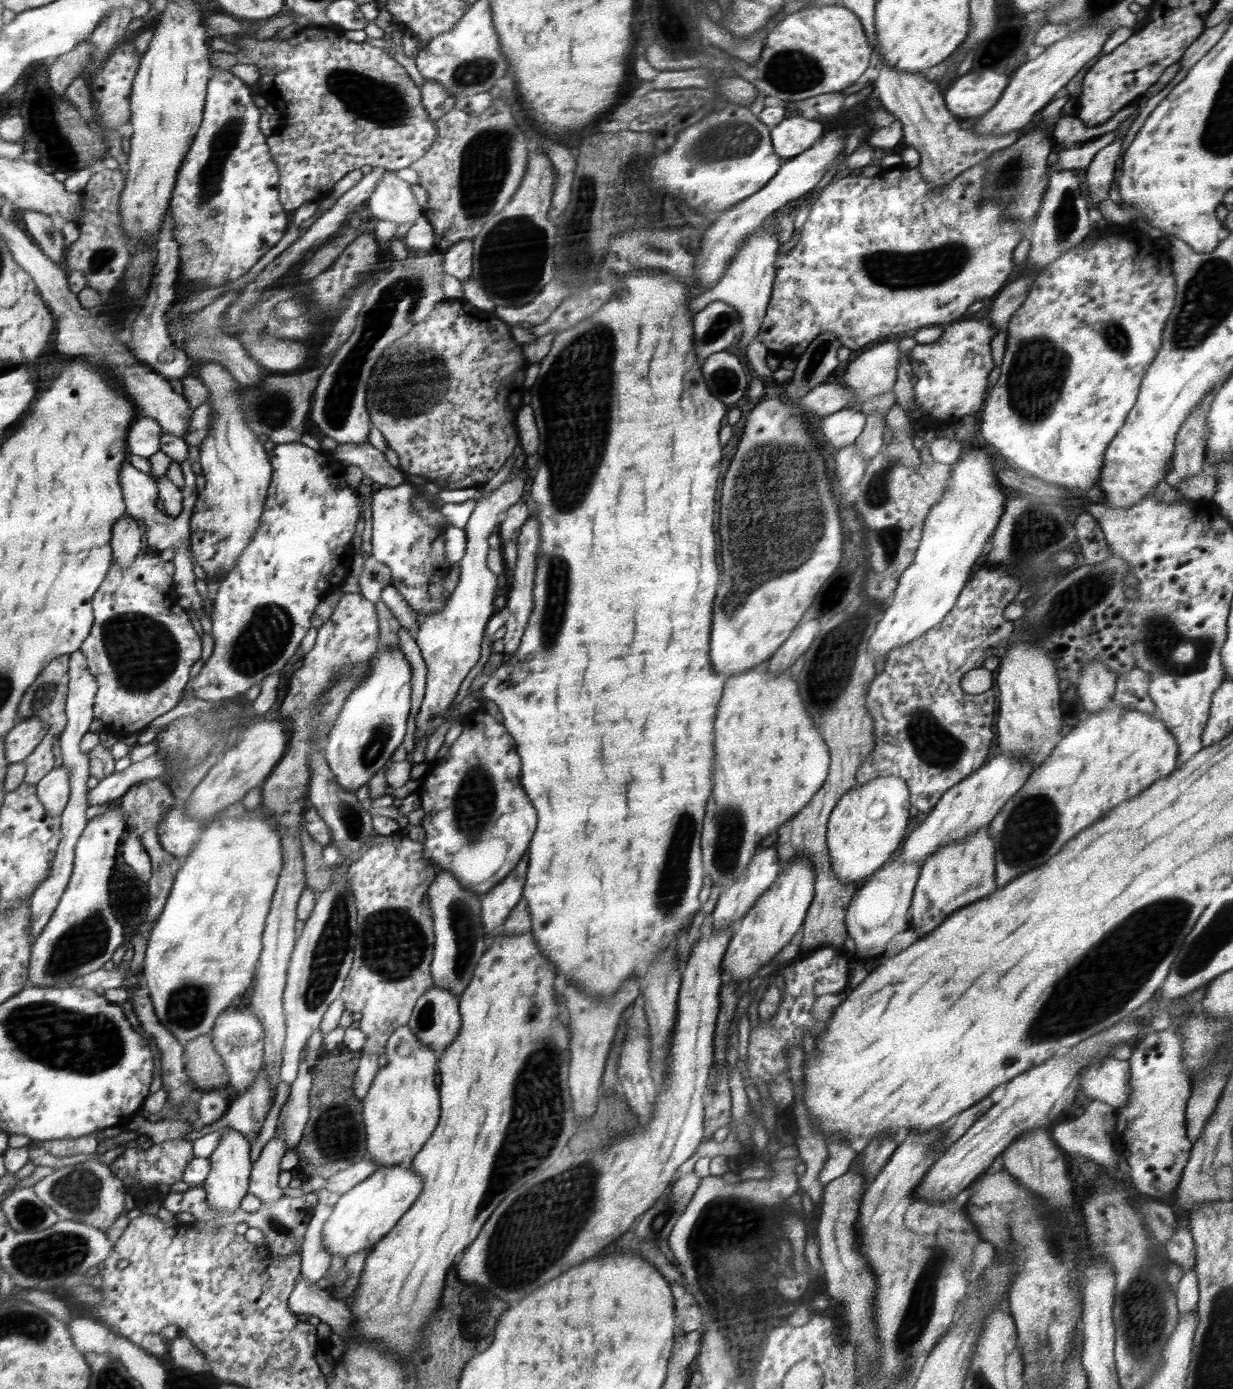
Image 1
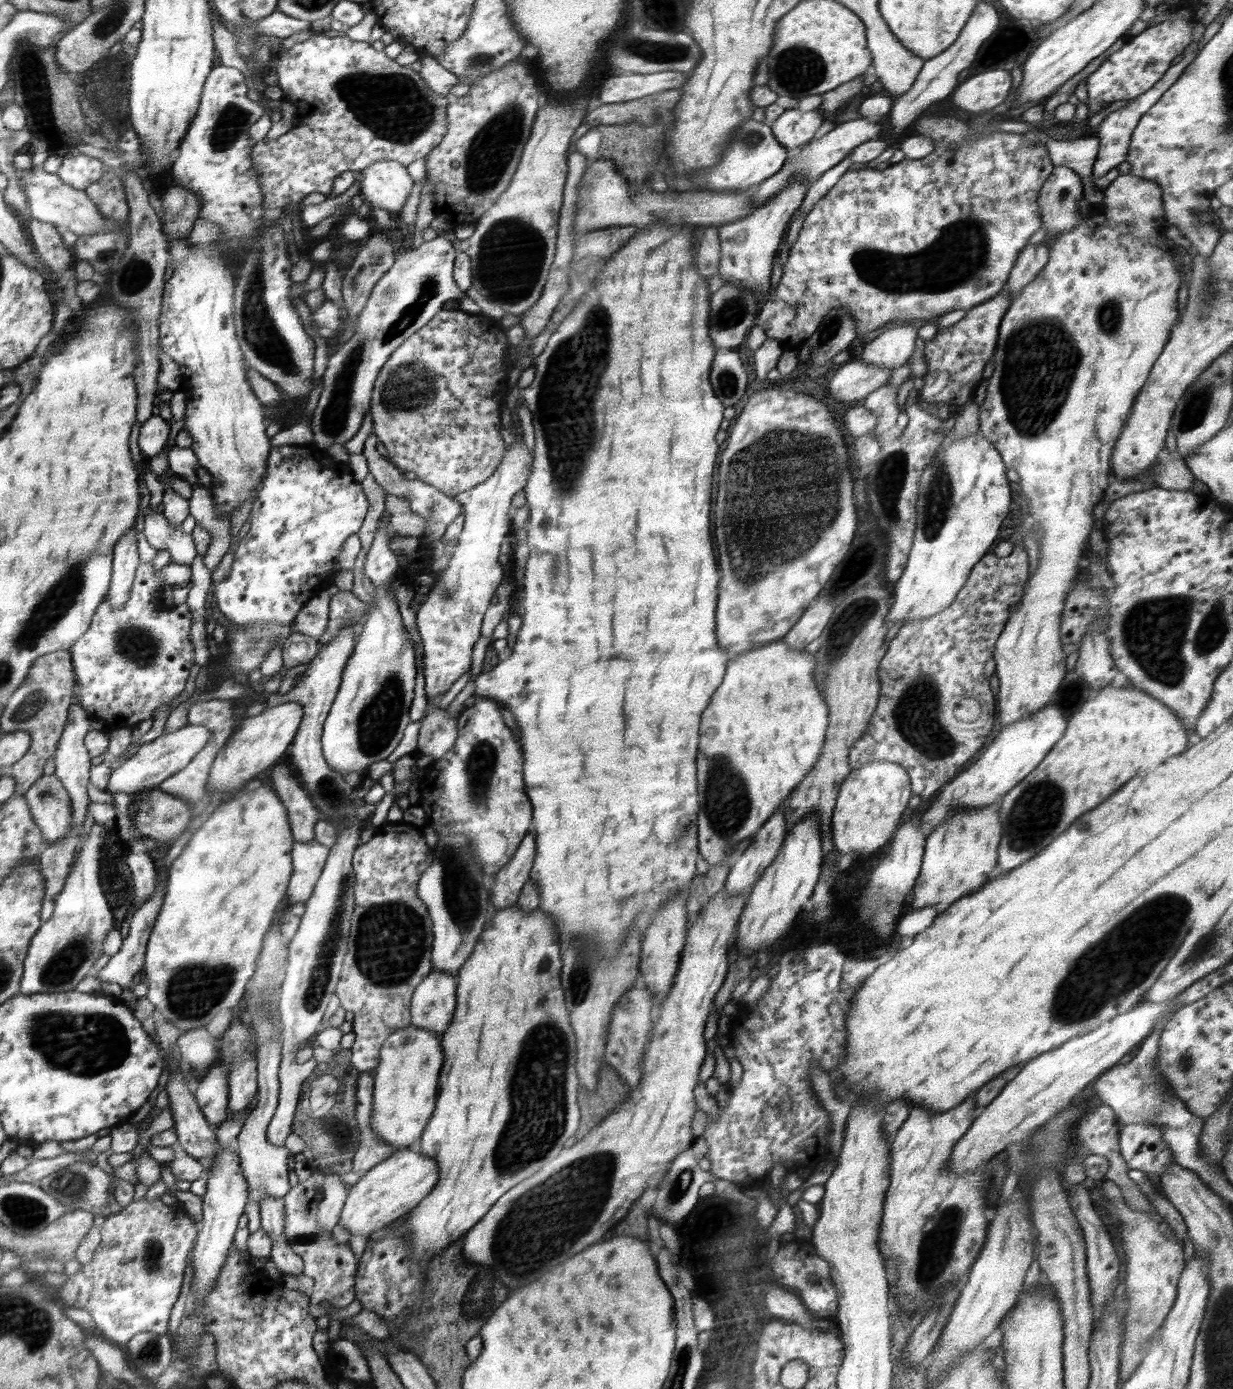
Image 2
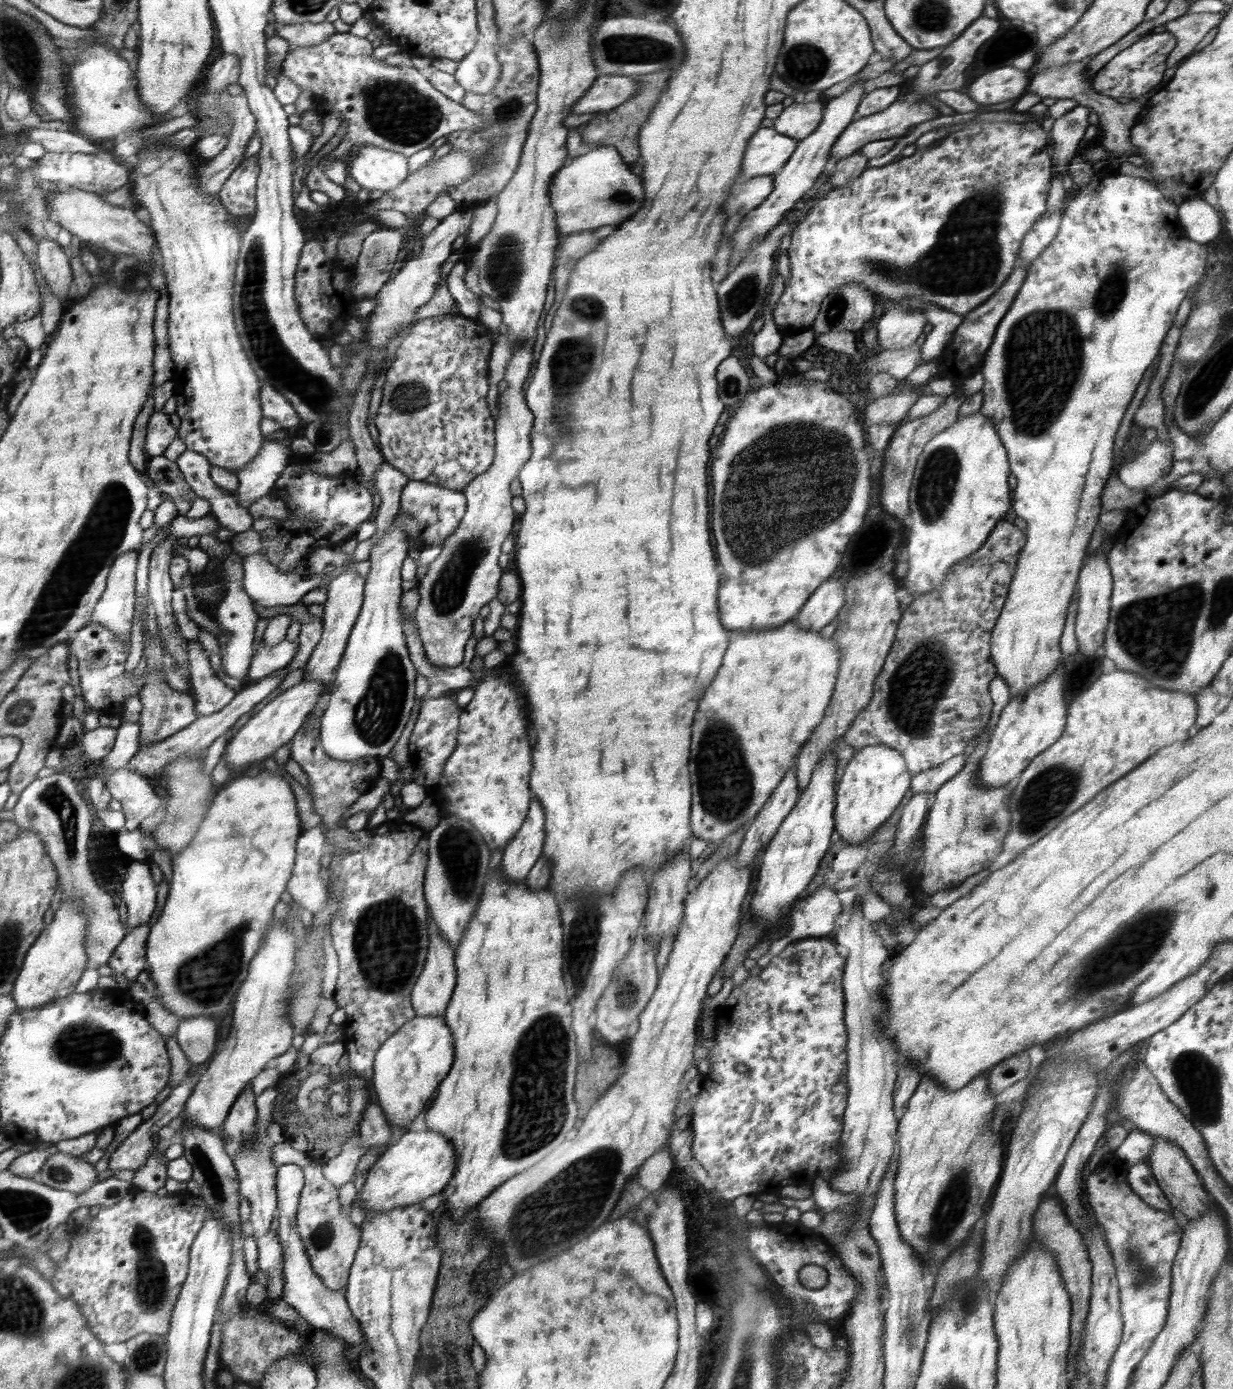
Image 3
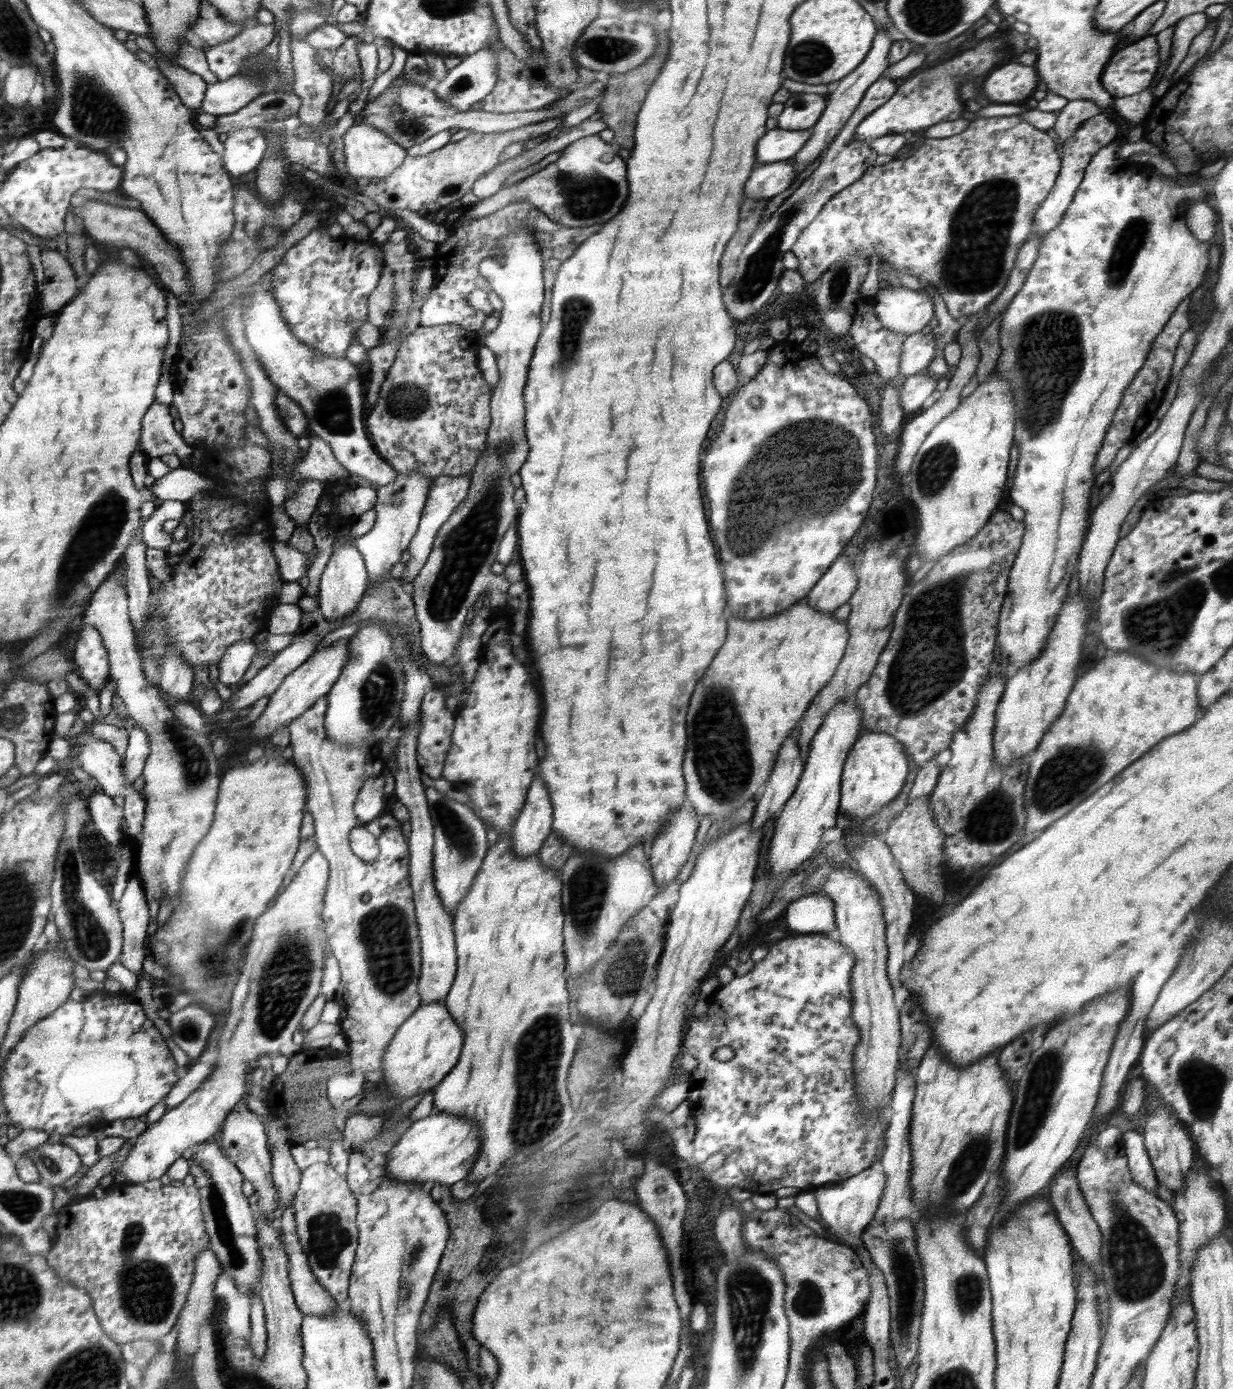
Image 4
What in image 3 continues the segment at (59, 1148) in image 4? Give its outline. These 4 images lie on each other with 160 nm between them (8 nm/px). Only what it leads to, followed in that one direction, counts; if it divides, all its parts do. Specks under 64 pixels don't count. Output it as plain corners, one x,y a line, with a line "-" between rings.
60,1151
56,1154
52,1153
42,1169
33,1177
42,1184
74,1194
92,1188
97,1183
97,1178
94,1165
84,1161
84,1158

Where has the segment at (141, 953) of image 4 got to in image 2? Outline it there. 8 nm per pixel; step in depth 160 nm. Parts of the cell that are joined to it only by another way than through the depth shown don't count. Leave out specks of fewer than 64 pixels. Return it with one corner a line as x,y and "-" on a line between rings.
130,851
126,859
134,881
135,903
128,919
138,910
152,894
158,884
157,869
153,859
146,853

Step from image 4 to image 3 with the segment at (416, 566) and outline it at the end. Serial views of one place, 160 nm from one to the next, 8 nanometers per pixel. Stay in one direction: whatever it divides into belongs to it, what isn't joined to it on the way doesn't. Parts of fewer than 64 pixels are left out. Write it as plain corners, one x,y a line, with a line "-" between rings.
408,481
401,494
400,510
418,520
418,539
422,542
422,547
427,546
426,542
440,545
460,526
462,517
468,510
468,500
462,490
453,487
444,487
429,481

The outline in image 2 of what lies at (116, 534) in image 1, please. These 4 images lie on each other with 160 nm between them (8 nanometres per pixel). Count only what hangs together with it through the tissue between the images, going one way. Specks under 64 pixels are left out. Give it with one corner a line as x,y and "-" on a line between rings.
136,529
128,532
118,540
115,548
113,564
113,584
109,587
108,602
113,609
124,607
128,602
136,578
138,566
140,566
140,553
137,551

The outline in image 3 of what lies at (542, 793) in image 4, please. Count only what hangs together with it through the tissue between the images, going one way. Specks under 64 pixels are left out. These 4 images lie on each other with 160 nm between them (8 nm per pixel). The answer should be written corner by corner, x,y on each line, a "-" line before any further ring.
535,798
530,804
530,812
512,842
503,850
501,868
513,884
525,882
538,859
542,858
545,839
544,805

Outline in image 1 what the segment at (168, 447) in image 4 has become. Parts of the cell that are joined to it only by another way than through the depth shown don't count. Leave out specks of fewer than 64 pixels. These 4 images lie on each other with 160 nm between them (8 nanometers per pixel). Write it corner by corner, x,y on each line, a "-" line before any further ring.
141,416
134,422
129,432
129,449
131,454
149,458
160,451
161,426
156,420

